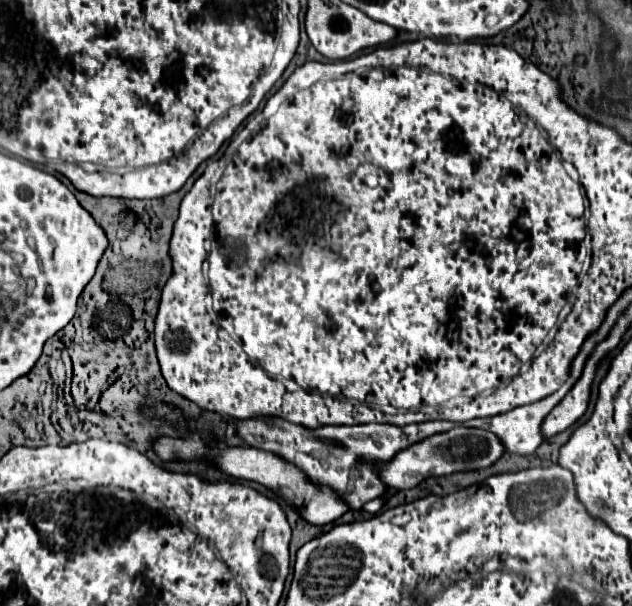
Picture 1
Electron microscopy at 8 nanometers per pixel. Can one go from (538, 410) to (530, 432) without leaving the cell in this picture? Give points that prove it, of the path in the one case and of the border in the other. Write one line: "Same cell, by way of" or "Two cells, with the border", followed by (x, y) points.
Same cell, by way of (536, 421)

